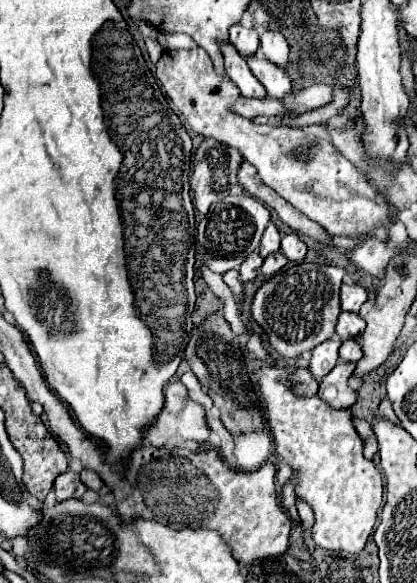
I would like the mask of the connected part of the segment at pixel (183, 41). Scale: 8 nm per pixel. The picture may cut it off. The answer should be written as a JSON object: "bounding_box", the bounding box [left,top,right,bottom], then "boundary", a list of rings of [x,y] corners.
{"bounding_box":[158,30,196,50],"boundary":[[[158,30],[158,42],[162,44],[164,50],[168,50],[168,48],[192,48],[192,46],[196,46],[194,38],[188,36],[188,34],[182,34],[182,32],[162,32],[162,30]]]}

